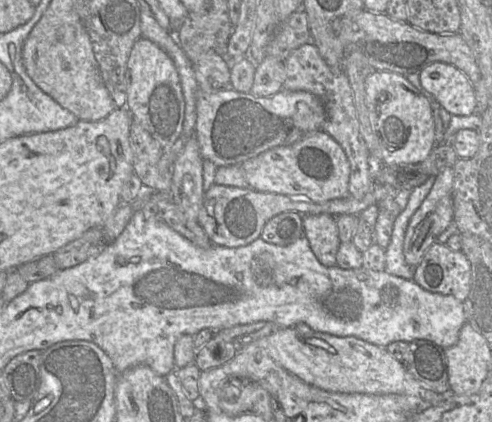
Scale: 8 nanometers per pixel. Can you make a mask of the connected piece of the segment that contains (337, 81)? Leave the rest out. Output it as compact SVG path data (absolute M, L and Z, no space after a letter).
M304 44L290 53L284 61L285 80L283 89L305 91L318 97L325 109L326 118L322 130L328 133L343 149L349 165L349 196L361 199L373 187L374 178L369 164L370 152L360 133L353 91L343 69L333 69L319 54L313 44Z

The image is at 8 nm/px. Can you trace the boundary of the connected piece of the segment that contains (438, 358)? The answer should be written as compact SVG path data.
M414 340L402 364L426 388L441 395L450 394L444 348L427 340Z

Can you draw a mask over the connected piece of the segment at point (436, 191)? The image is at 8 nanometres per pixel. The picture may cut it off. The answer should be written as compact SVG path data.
M446 167L436 177L433 186L411 217L404 238L404 256L407 264L416 267L422 260L425 252L433 245L438 236L444 232L453 221L453 169Z

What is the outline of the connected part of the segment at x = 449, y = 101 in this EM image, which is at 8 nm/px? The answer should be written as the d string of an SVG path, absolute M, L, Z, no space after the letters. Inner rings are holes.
M433 62L419 72L421 87L452 116L476 111L475 89L455 66Z

